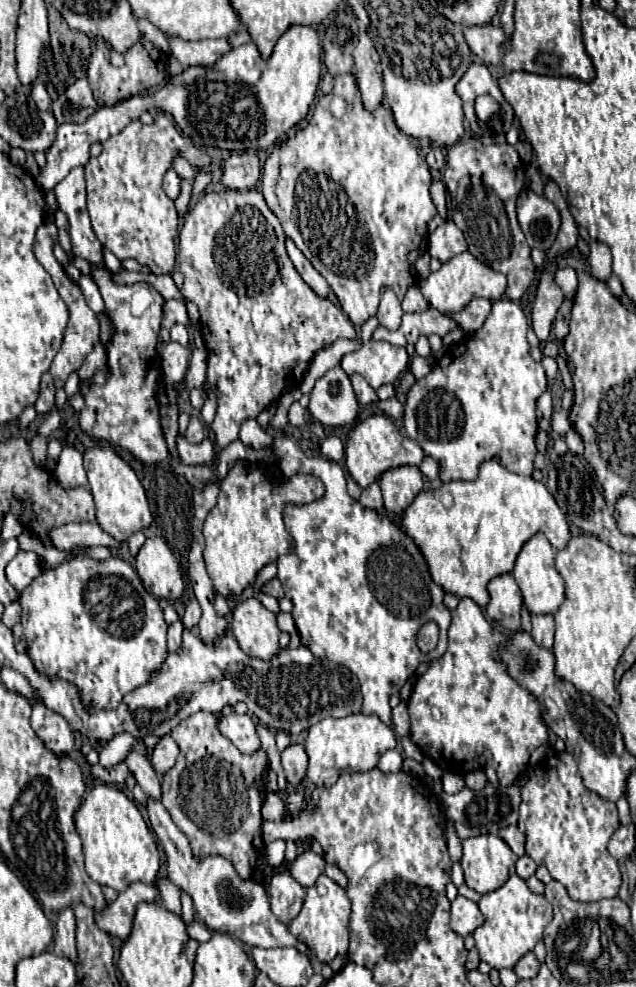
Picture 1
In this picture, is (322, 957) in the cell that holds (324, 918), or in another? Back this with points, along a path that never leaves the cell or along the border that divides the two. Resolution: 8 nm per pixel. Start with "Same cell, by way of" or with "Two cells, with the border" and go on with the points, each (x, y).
Same cell, by way of (320, 938)

